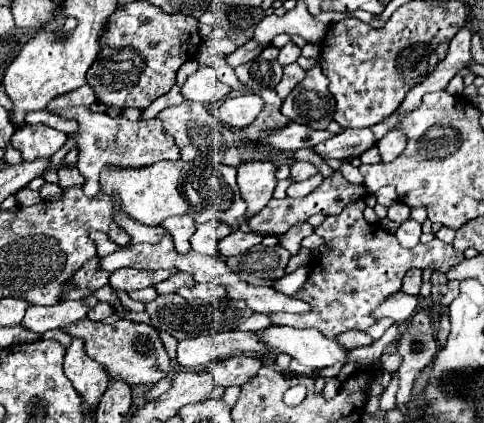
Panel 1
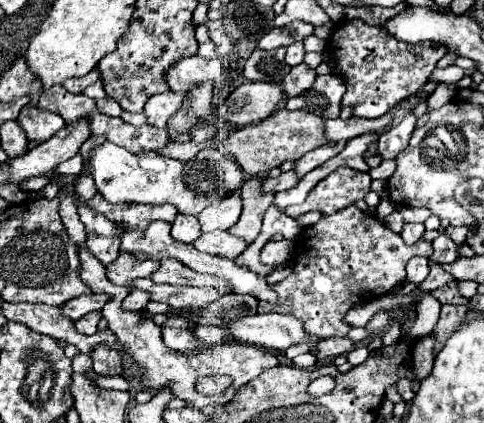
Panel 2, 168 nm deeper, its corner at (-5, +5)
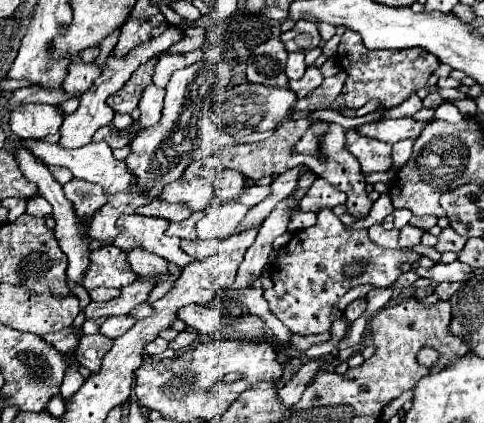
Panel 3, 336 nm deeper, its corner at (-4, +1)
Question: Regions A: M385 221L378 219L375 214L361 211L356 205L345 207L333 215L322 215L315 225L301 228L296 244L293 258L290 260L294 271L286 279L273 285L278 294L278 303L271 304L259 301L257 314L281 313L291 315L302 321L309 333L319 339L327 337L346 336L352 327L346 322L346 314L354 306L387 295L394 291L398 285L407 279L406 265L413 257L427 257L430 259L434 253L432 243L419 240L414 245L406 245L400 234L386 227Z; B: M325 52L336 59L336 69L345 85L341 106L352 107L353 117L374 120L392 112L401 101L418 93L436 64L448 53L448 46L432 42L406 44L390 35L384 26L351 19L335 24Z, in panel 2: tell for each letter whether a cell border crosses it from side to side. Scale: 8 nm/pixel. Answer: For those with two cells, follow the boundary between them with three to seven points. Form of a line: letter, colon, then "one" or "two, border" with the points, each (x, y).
A: one
B: one

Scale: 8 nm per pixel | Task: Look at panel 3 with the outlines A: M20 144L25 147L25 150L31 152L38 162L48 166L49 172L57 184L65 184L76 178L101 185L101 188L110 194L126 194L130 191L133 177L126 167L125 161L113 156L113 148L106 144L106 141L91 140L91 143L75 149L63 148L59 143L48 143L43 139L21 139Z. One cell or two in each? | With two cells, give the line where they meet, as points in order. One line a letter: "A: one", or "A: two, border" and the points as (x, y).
A: two, border (48, 166), (58, 165), (65, 167), (73, 177)

